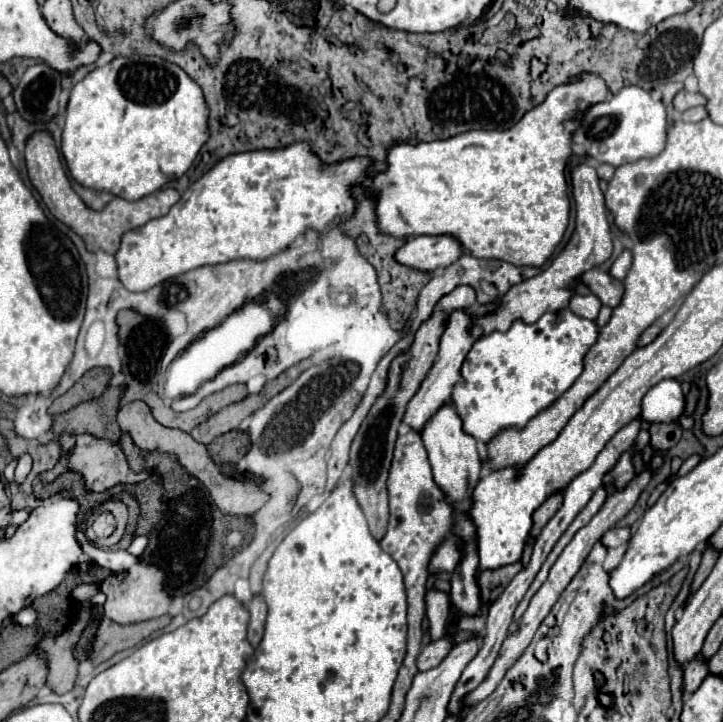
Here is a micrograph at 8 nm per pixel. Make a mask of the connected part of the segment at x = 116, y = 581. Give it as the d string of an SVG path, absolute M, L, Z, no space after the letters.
M137 562L129 572L121 574L111 574L101 582L101 592L107 594L105 602L105 616L119 622L119 624L129 624L129 622L139 622L139 620L149 620L167 614L171 606L171 594L165 590L167 586L167 572L157 566L157 564L147 564L147 562Z

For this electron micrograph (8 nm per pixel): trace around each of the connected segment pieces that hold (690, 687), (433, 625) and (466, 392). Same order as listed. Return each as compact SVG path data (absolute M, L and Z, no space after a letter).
M701 656L693 658L689 664L683 666L683 692L693 694L707 678L707 674L707 664L701 660Z
M427 590L425 594L425 606L427 606L427 622L429 622L429 634L431 642L439 640L447 632L447 618L449 618L449 598L441 590Z
M565 308L543 314L535 324L517 320L507 332L493 332L477 340L461 368L465 386L455 384L453 388L463 430L481 442L489 442L505 428L523 428L579 378L583 356L597 336L599 328L593 320Z

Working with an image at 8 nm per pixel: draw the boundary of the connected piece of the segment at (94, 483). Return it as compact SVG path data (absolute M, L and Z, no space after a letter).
M79 434L77 436L77 444L75 448L71 450L71 462L69 462L69 468L79 472L83 478L85 478L85 486L91 490L91 492L103 492L103 490L109 490L113 488L115 484L129 484L129 482L143 482L147 480L153 470L143 470L143 472L133 472L129 468L129 462L127 462L127 456L125 452L121 450L121 446L117 442L111 442L107 438L97 438L97 436L91 436L91 434Z

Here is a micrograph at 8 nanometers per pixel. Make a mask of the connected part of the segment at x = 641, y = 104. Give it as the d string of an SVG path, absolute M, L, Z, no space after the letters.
M627 86L627 88L619 90L617 94L613 94L609 100L591 106L585 112L581 128L573 136L573 142L583 146L587 150L589 158L593 158L597 162L607 162L607 164L617 168L617 166L627 164L627 162L659 156L659 152L663 152L665 142L667 142L667 128L669 128L669 124L667 124L667 112L665 112L663 102L653 100L651 94L639 86Z

